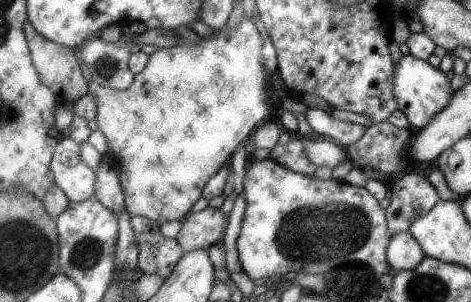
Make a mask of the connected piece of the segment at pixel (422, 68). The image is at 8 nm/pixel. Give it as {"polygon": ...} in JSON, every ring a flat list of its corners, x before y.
{"polygon":[[412,55,403,56,398,61,392,89,400,105,399,110,408,118,413,130,427,128,431,120,447,108,453,97,453,91,448,89,446,75,439,68,434,69,427,60,420,60]]}

